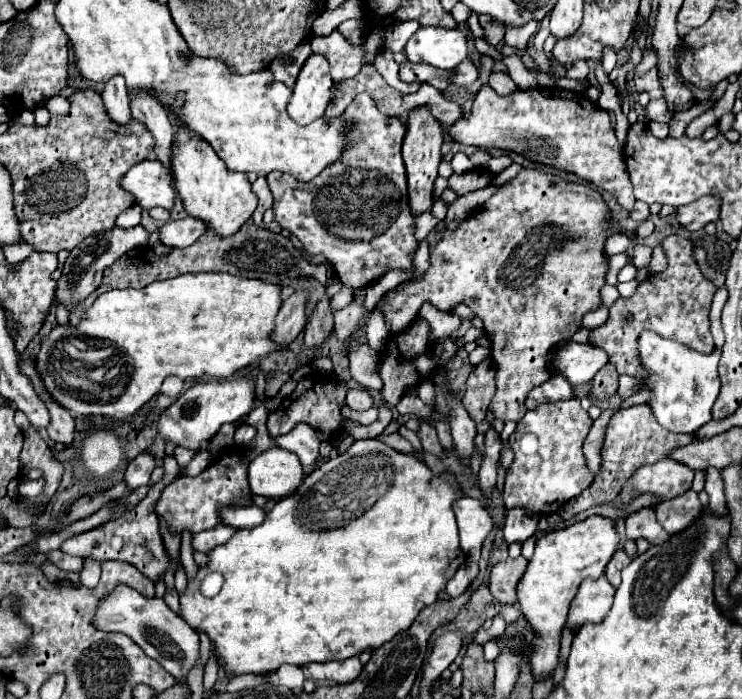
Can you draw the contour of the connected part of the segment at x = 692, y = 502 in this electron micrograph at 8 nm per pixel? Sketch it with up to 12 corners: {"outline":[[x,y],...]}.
{"outline":[[696,491],[656,505],[658,523],[670,533],[690,527],[704,507]]}

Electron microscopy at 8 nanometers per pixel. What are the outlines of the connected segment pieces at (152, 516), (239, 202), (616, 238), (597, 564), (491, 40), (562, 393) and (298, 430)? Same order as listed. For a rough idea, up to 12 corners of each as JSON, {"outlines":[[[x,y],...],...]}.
{"outlines":[[[166,457],[164,477],[134,509],[74,535],[60,551],[132,563],[152,581],[170,557],[154,505],[178,479]],[[178,131],[176,191],[190,217],[234,235],[258,199],[202,139]],[[626,235],[606,239],[606,253],[616,255],[632,247]],[[614,521],[544,533],[518,583],[534,677],[558,665],[580,583],[604,573]],[[480,15],[486,43],[496,47],[504,39],[506,29],[498,21]],[[552,375],[526,397],[526,407],[572,399],[572,385]],[[300,423],[274,439],[282,449],[296,453],[304,467],[318,459],[320,437]]]}

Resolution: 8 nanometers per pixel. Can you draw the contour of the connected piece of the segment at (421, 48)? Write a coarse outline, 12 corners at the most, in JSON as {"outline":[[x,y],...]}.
{"outline":[[420,27],[404,47],[410,63],[454,69],[468,59],[462,29]]}

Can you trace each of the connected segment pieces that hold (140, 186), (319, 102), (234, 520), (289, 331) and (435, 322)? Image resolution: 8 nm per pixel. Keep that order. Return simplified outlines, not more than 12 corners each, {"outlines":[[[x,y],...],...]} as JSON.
{"outlines":[[[140,161],[122,175],[122,189],[142,209],[174,205],[170,171]],[[310,55],[286,111],[298,125],[324,115],[332,95],[328,59]],[[226,505],[218,511],[234,529],[258,527],[266,513],[256,505]],[[306,291],[288,297],[270,335],[278,349],[306,325]],[[424,303],[420,319],[430,323],[430,343],[456,333],[462,319]]]}

